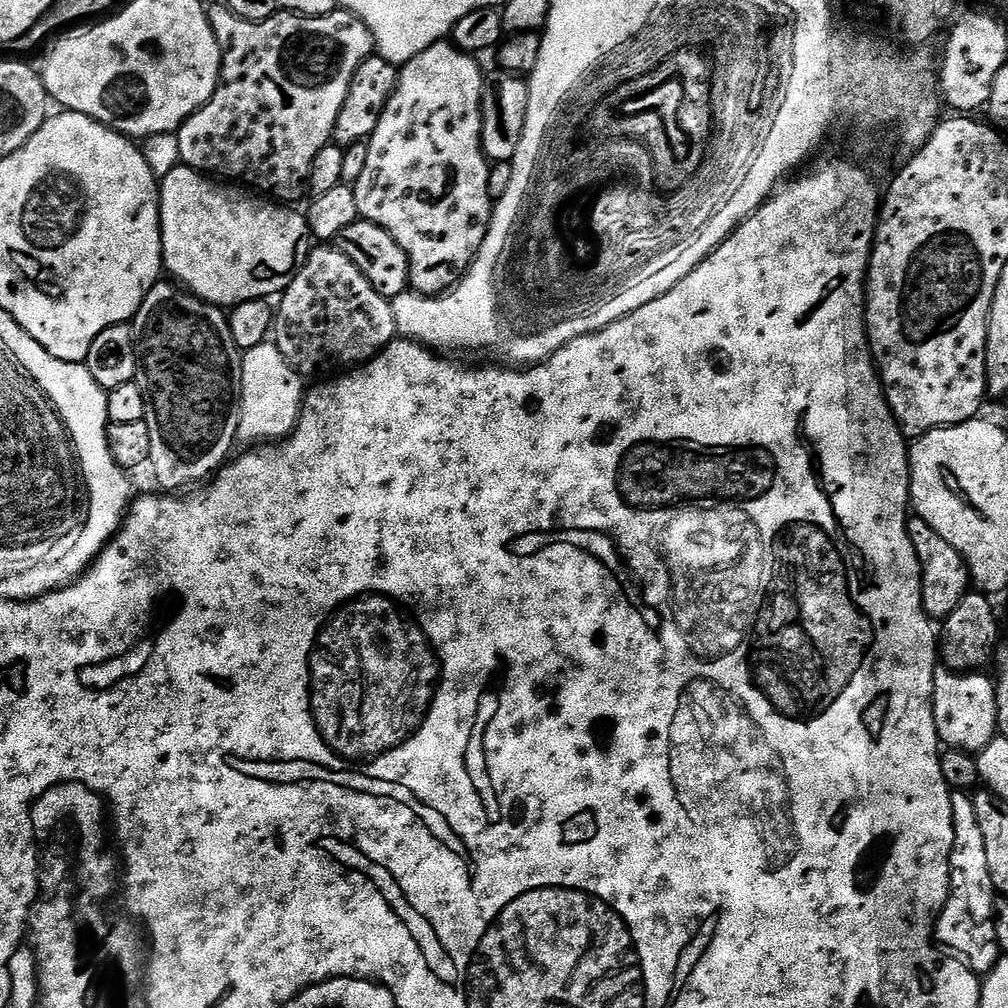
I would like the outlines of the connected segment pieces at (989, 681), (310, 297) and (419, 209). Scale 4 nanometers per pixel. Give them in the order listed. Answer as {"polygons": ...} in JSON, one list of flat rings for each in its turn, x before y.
{"polygons":[[[937,667,934,674,932,709,936,733,945,749,957,752,981,752,998,734,996,719,996,685,991,675,983,676,983,671,950,672]],[[335,246,316,247,320,248,303,257,279,297,280,308,278,304,274,312,275,346,301,378,316,376,327,368,343,369,345,366,367,364,398,336,391,299,378,294,378,290,374,290,374,286,370,286,368,279,360,273,358,266,354,266,354,262,350,262,350,258,346,258,346,254,339,252]],[[451,42,422,50,399,69,396,89,386,102,378,126,366,143,366,166,351,185,356,215,382,226,402,246,408,259,408,288,421,296,447,292,468,271,492,221,494,198,488,192,490,161,480,144,480,99,485,73,480,73,475,55,461,52]]]}

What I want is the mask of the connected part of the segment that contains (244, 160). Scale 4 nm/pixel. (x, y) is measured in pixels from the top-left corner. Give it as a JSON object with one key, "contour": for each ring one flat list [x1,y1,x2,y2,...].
{"contour":[[223,3,207,9,208,21,220,47,220,82,212,97,176,133,180,159,195,172,235,182,276,202,296,202,306,192,314,158,329,147,338,110,358,66,373,55,368,28,347,10,329,16,301,16,287,10,262,22,238,18]]}

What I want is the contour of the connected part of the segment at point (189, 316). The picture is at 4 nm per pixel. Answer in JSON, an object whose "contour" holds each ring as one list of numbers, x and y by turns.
{"contour":[[158,282,148,291,142,306,130,321,132,340,136,344,136,378,134,383,142,390,142,398,146,402,143,421,150,432,150,450,148,451,147,463,152,464,152,472,156,475,157,482,164,487,161,489,184,490,189,486,199,485,201,482,215,476,229,459,228,451,231,450,232,443,237,443,236,431,240,425,240,362,242,352,241,349,236,347,234,338,230,338,228,317,223,307,199,300,197,296,193,296,191,292,177,286,175,283,164,283]]}

